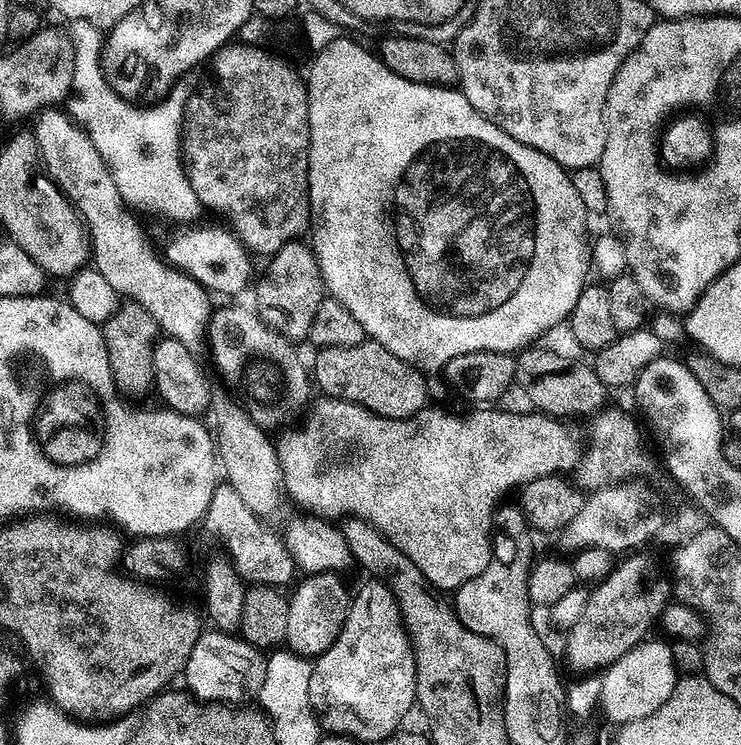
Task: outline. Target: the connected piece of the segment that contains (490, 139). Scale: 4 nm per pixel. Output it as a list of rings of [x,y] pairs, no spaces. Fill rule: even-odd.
[[[341,38],[330,42],[328,46],[317,51],[312,56],[314,57],[312,65],[309,66],[308,72],[306,71],[308,109],[310,110],[308,203],[310,205],[310,216],[314,221],[310,228],[310,237],[312,236],[312,240],[310,239],[310,247],[320,267],[320,277],[324,280],[327,295],[333,300],[342,302],[342,306],[346,306],[346,310],[350,310],[350,314],[354,314],[354,318],[358,318],[365,337],[375,340],[376,343],[382,346],[386,346],[386,350],[390,350],[390,354],[402,358],[407,364],[412,364],[415,368],[419,368],[428,374],[431,374],[431,372],[439,373],[451,360],[458,358],[458,354],[466,354],[467,352],[519,353],[521,350],[529,347],[533,342],[539,341],[536,339],[543,332],[550,331],[555,324],[563,325],[567,321],[568,316],[574,310],[574,302],[578,302],[578,294],[582,294],[585,283],[590,276],[590,235],[588,236],[588,228],[584,225],[587,220],[590,220],[590,216],[582,206],[582,198],[578,198],[578,190],[574,190],[574,182],[572,181],[569,169],[562,167],[558,162],[554,162],[554,158],[550,158],[546,154],[542,154],[538,150],[534,150],[530,146],[526,146],[522,142],[510,138],[510,134],[506,134],[497,124],[487,120],[487,118],[470,104],[464,96],[464,93],[455,87],[435,88],[429,84],[410,82],[406,78],[402,78],[389,70],[373,49],[371,52],[370,49],[363,48],[359,43],[363,44],[356,38]]]

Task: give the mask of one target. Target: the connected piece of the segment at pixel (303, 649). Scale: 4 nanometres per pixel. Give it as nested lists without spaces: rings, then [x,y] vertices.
[[[314,572],[303,577],[304,581],[288,596],[286,614],[286,632],[283,643],[287,651],[300,657],[315,658],[321,656],[338,638],[346,622],[350,603],[350,588],[343,584],[335,572]]]

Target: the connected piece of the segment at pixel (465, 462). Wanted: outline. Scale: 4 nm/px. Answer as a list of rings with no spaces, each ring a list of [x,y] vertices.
[[[320,398],[320,401],[316,405],[314,404],[307,409],[307,412],[309,412],[308,417],[304,420],[304,428],[288,428],[281,434],[280,440],[278,436],[275,441],[276,457],[280,460],[280,471],[286,477],[287,499],[289,496],[300,507],[297,509],[318,516],[322,520],[340,522],[345,518],[355,518],[364,520],[367,524],[372,524],[390,543],[398,546],[398,550],[402,550],[402,554],[406,554],[406,558],[410,558],[410,562],[414,562],[414,566],[418,566],[418,570],[422,570],[424,577],[437,590],[460,588],[470,578],[474,578],[478,574],[482,574],[482,570],[486,570],[486,566],[492,557],[492,538],[494,535],[492,518],[496,514],[498,505],[505,499],[503,496],[511,488],[513,490],[519,489],[521,486],[530,483],[534,478],[569,473],[572,469],[575,469],[580,456],[579,446],[577,448],[571,434],[560,425],[563,423],[559,419],[539,410],[499,412],[499,407],[484,406],[479,410],[472,410],[476,412],[468,412],[465,416],[459,416],[456,412],[443,412],[440,408],[425,406],[421,412],[415,412],[412,416],[390,418],[380,416],[369,410],[369,408],[363,408],[361,404],[346,402],[345,400]]]

